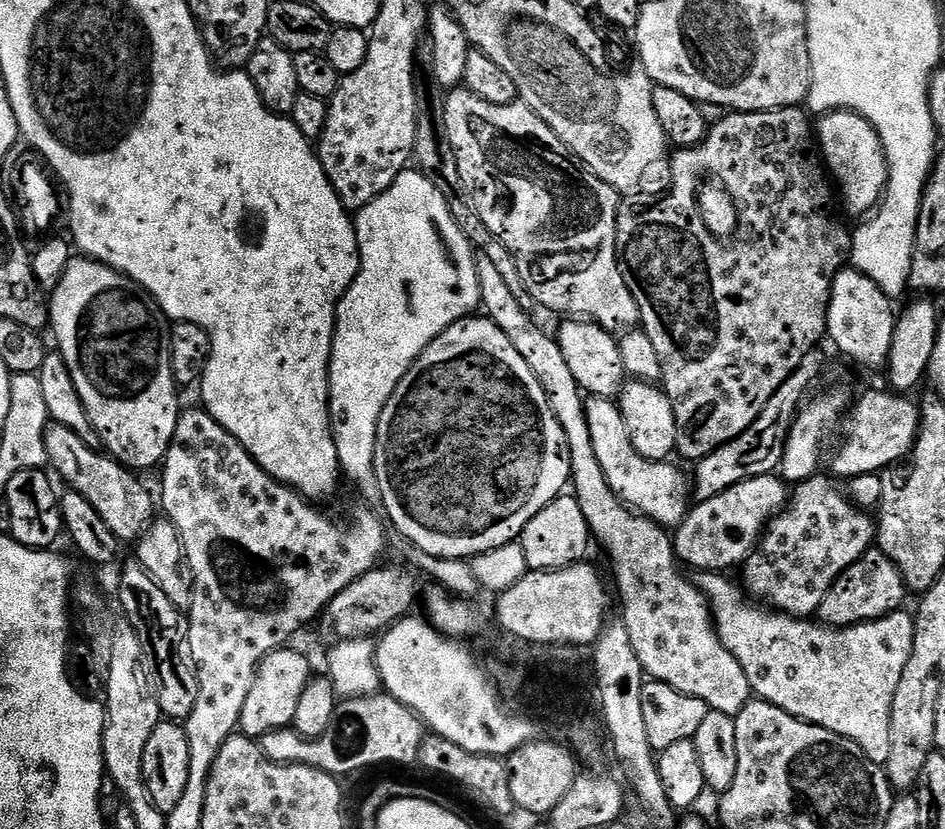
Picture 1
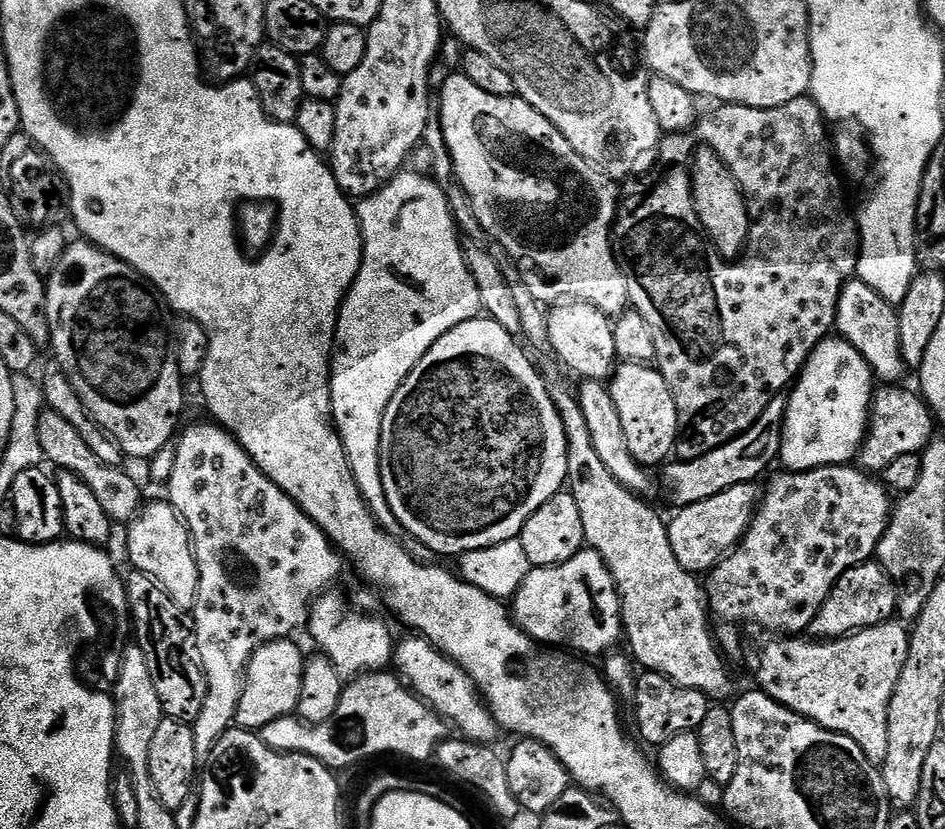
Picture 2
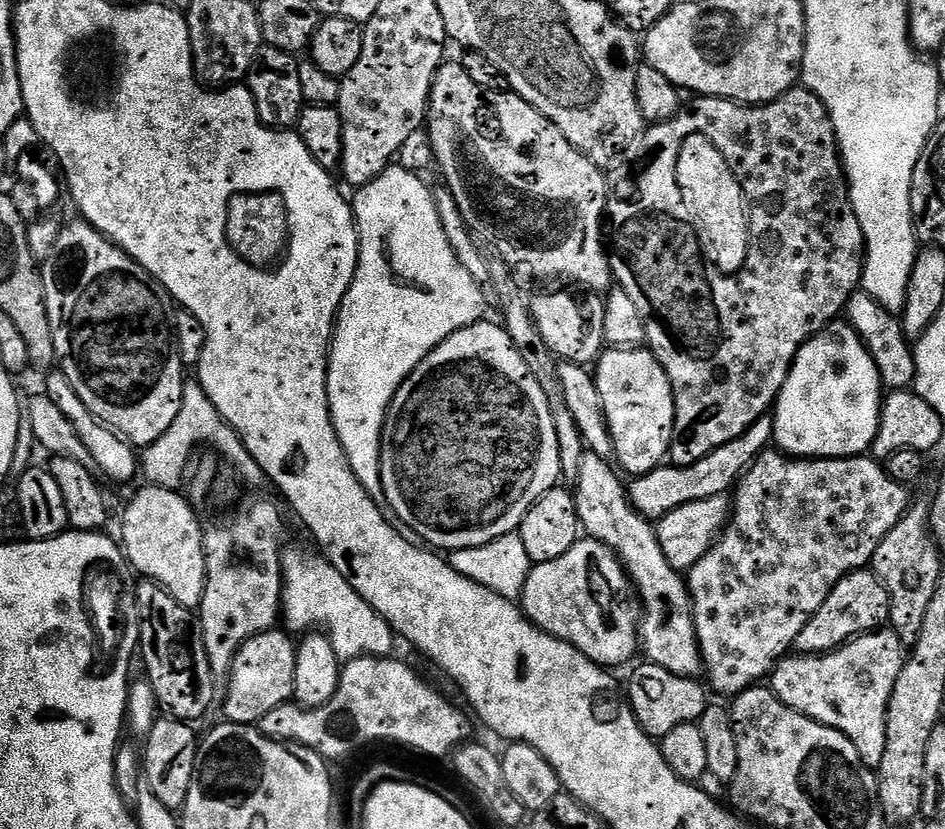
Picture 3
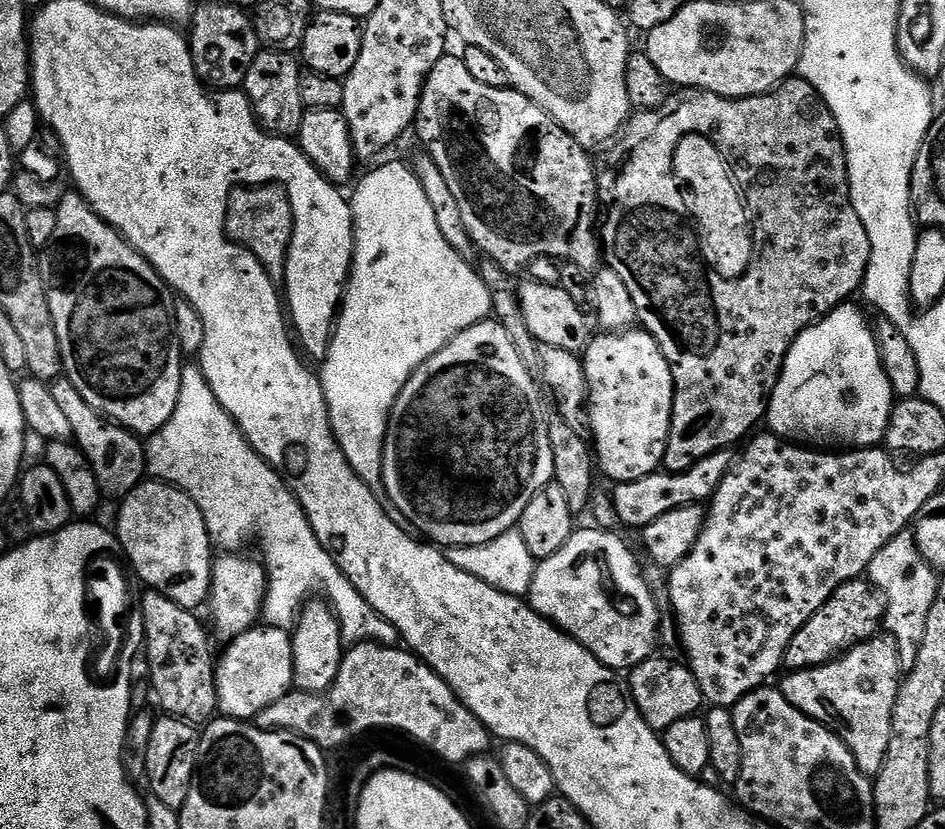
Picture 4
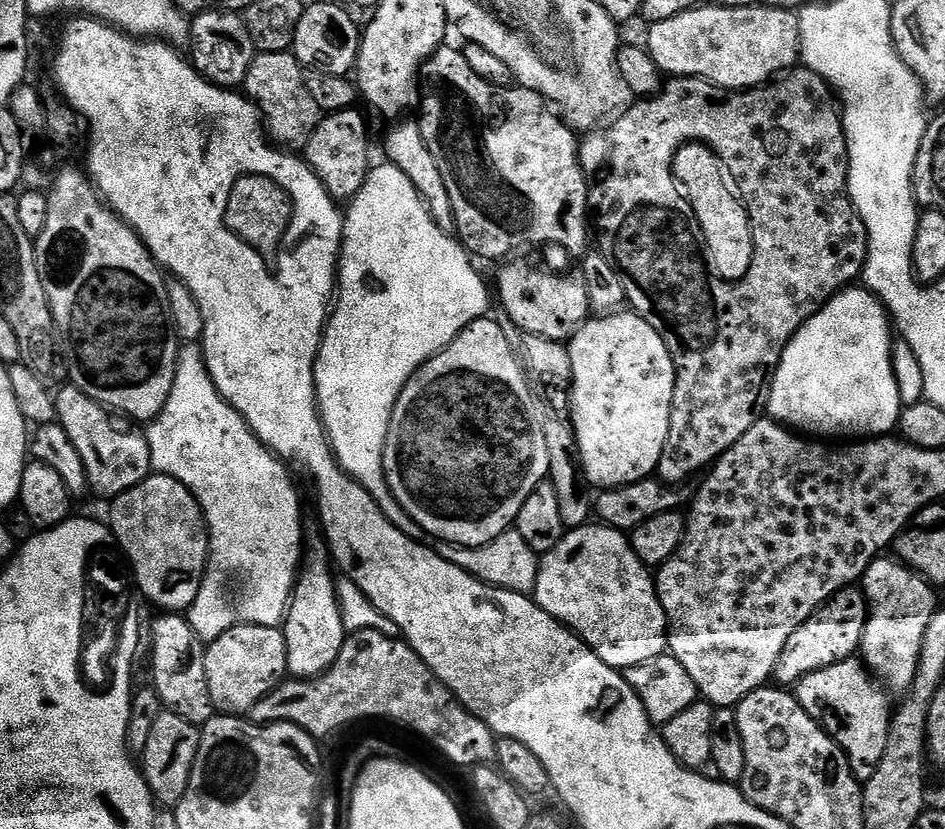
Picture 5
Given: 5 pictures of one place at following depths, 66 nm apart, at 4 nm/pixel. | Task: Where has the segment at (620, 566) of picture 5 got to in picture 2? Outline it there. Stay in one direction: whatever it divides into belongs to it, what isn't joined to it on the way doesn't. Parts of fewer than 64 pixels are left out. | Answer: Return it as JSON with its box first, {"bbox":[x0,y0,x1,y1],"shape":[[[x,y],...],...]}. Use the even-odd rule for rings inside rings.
{"bbox":[510,550,624,657],"shape":[[[591,550],[579,552],[574,558],[570,558],[570,562],[562,562],[558,566],[533,568],[526,574],[526,582],[522,582],[522,586],[512,597],[510,611],[518,627],[537,644],[559,646],[576,654],[585,652],[588,656],[599,657],[615,649],[619,640],[621,643],[624,631],[624,622],[620,614],[620,595],[614,578],[606,562],[602,562],[599,554]]]}

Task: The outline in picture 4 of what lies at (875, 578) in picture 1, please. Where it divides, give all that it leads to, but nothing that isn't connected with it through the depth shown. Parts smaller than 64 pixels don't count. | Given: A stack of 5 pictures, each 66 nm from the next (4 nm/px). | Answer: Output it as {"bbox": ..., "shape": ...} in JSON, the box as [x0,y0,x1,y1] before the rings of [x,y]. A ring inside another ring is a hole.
{"bbox":[783,579,884,672],"shape":[[[867,579],[851,580],[834,594],[818,611],[790,638],[790,646],[786,646],[783,667],[788,672],[801,672],[807,668],[817,668],[828,664],[844,655],[856,644],[871,640],[881,631],[884,623],[884,595]]]}

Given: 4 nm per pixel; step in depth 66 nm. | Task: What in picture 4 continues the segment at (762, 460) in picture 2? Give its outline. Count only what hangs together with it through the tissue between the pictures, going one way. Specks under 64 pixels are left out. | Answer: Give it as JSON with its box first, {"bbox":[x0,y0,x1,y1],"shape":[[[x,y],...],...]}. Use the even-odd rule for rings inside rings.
{"bbox":[611,451,734,530],"shape":[[[731,451],[715,452],[706,458],[702,458],[690,470],[685,472],[669,472],[667,470],[657,470],[651,472],[646,478],[638,478],[634,482],[616,484],[611,489],[612,505],[616,511],[616,519],[621,525],[628,528],[642,530],[654,518],[662,518],[662,514],[670,514],[670,510],[678,510],[682,506],[691,504],[703,505],[711,501],[712,496],[718,490],[724,475],[732,466],[734,459]]]}

